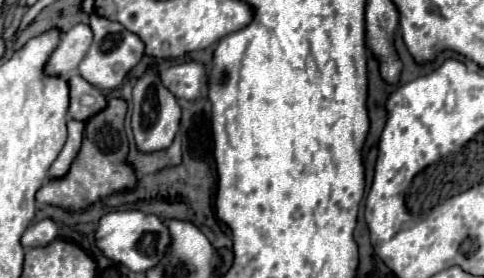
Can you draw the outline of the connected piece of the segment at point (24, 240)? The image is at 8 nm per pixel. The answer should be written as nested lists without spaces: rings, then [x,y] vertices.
[[[43,219],[35,225],[31,225],[23,237],[21,237],[21,245],[23,247],[41,247],[41,245],[47,245],[49,241],[57,239],[59,237],[59,227],[55,221],[51,219]]]

